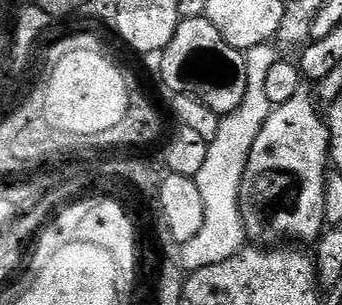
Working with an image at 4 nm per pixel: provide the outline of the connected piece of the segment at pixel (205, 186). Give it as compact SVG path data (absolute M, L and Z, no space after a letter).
M272 44L251 47L245 53L247 95L243 95L243 104L238 109L220 118L218 135L215 136L214 142L209 143L207 163L203 163L203 171L199 171L199 175L195 178L199 195L203 195L205 214L199 235L195 235L195 239L191 239L179 249L181 252L179 264L186 274L199 271L203 267L211 267L215 263L223 263L246 248L245 224L239 207L243 171L247 167L255 135L259 135L263 123L267 123L271 112L267 99L267 71L271 71L271 67L275 67L278 60L278 50Z

